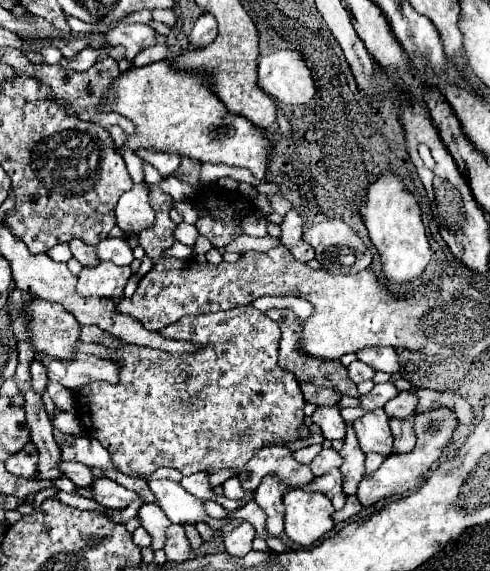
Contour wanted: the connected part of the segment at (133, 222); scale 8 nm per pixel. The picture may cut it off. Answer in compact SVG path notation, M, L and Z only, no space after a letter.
M134 186L130 192L122 194L116 204L118 226L126 236L138 234L154 226L155 212L150 204L149 195L142 186Z

